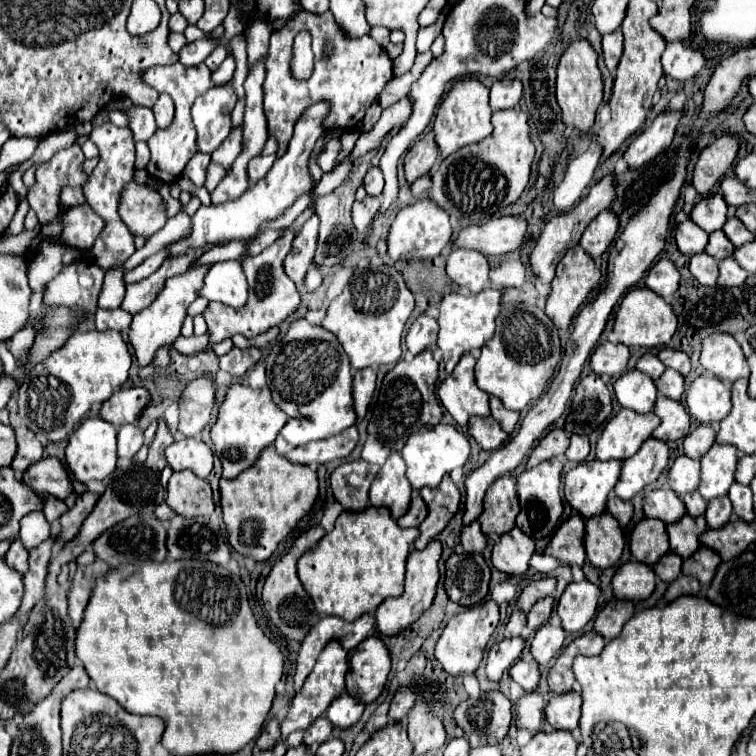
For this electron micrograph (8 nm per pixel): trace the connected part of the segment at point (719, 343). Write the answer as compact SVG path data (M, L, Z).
M712 334L702 342L700 364L724 382L748 378L748 364L740 344L730 334Z

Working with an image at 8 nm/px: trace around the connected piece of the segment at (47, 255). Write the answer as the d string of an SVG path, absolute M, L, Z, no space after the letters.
M48 240L40 242L38 254L32 260L28 260L28 282L32 288L29 311L32 320L40 314L42 296L44 296L44 288L48 286L48 282L56 278L56 274L60 272L64 264L72 264L72 260L80 260L80 258L82 258L80 250L58 246Z

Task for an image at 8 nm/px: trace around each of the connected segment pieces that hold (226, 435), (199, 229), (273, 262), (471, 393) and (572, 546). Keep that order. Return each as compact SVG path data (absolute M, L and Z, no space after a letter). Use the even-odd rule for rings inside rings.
M232 384L226 392L226 400L220 406L218 420L210 432L214 452L218 454L218 458L222 462L222 476L236 478L240 472L250 468L256 462L260 450L274 444L274 440L276 440L278 432L282 430L282 426L286 424L286 420L288 420L288 416L284 412L280 412L280 408L276 408L268 388L254 390L250 386Z
M320 102L320 104L310 106L308 112L304 112L304 116L298 120L298 124L294 128L294 136L288 144L288 152L282 158L278 158L274 162L274 166L270 168L270 172L262 180L258 180L252 188L248 188L248 192L244 192L244 196L240 196L238 200L226 202L226 204L220 204L220 206L200 206L196 210L196 214L192 216L190 234L186 238L182 238L180 242L170 244L168 258L184 254L186 250L204 250L206 246L226 246L234 240L244 240L244 238L256 236L258 228L264 222L278 220L296 202L298 196L312 194L316 182L310 176L308 162L310 162L310 154L314 150L316 140L324 134L322 118L326 114L328 114L328 104Z
M284 228L282 232L284 234L270 248L260 252L258 256L242 260L242 270L244 270L244 274L248 278L248 286L250 286L248 302L242 308L228 308L226 304L210 302L208 308L204 310L204 318L206 318L208 330L210 330L210 344L216 344L224 338L232 338L234 334L244 334L246 338L254 338L254 336L266 332L268 328L284 322L300 306L300 292L296 290L294 282L284 272L284 258L290 252L292 240L296 234L292 228Z
M466 354L456 370L448 374L448 378L438 388L438 398L442 406L462 428L468 428L472 416L490 416L490 396L478 388L474 366L476 356Z
M572 514L568 520L564 520L550 544L544 550L548 556L556 558L562 564L576 564L582 566L586 552L584 552L584 518L580 514Z

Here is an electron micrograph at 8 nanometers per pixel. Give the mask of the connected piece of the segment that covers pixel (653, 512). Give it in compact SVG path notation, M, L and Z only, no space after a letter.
M664 486L658 490L646 492L644 514L648 518L658 518L664 524L674 524L676 520L680 520L686 514L686 508L684 508L684 502L680 500L680 496L676 496L676 492L672 492L668 486Z

